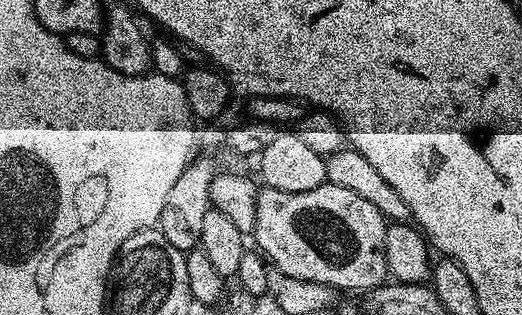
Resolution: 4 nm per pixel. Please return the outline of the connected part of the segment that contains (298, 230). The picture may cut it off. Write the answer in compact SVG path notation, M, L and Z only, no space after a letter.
M324 182L318 189L306 193L282 193L273 187L264 187L256 196L255 246L271 266L277 267L286 277L298 277L298 281L314 281L337 292L361 291L367 293L381 286L389 278L384 252L386 220L366 197L358 197L342 185Z

